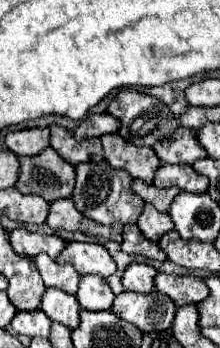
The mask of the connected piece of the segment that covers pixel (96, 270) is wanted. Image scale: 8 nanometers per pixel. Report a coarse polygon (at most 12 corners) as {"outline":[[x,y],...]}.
{"outline":[[68,243],[56,257],[80,275],[108,277],[116,263],[98,243]]}

